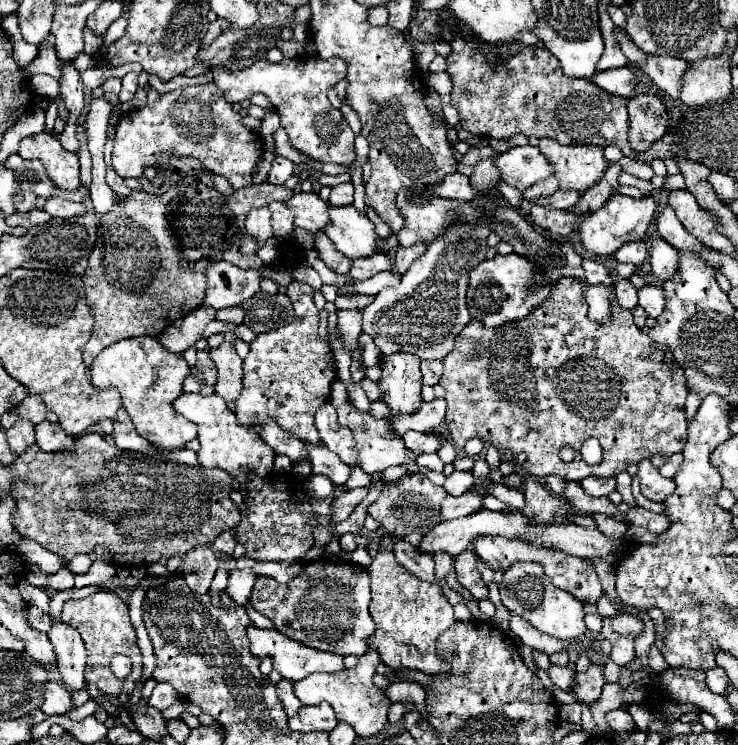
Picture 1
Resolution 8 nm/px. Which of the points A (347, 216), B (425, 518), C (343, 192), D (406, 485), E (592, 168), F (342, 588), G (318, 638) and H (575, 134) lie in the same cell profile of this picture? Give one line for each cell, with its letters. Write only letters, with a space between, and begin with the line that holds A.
A
B D
C
E
F G
H

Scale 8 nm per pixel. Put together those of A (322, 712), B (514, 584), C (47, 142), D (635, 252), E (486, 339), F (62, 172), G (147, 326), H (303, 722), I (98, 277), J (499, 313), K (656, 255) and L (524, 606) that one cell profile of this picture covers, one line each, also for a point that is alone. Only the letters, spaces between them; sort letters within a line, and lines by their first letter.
A H
B L
C F
D
E
G I
J
K

